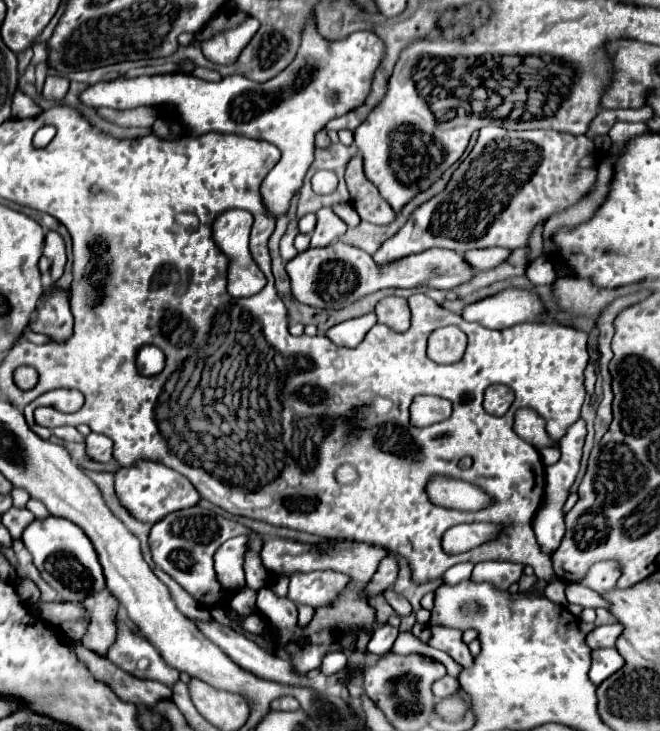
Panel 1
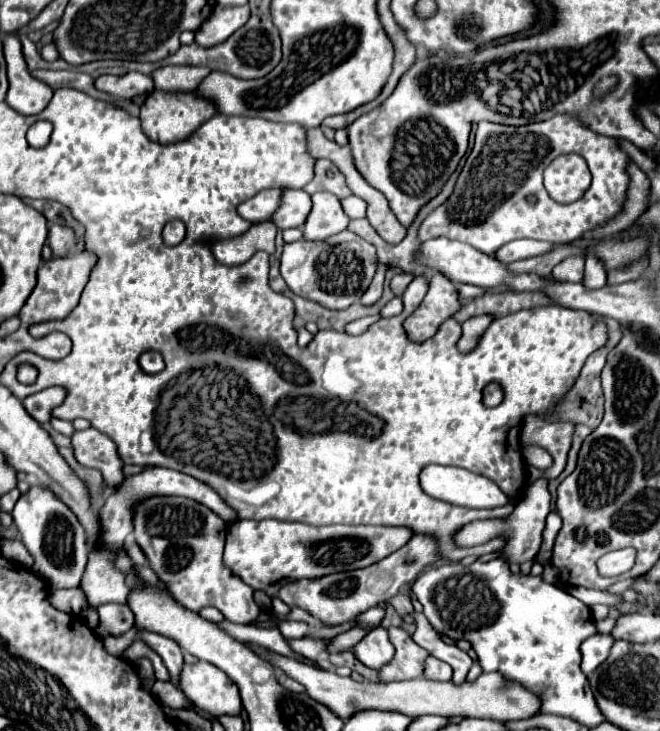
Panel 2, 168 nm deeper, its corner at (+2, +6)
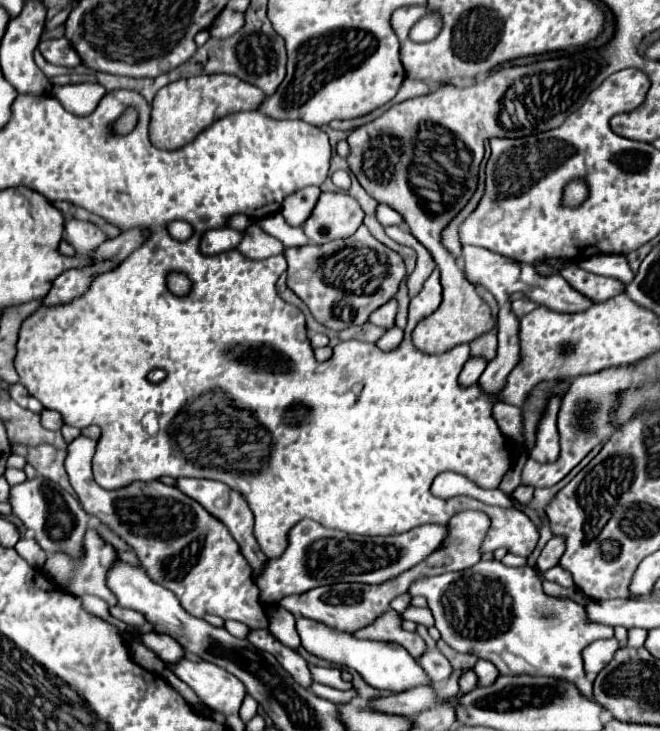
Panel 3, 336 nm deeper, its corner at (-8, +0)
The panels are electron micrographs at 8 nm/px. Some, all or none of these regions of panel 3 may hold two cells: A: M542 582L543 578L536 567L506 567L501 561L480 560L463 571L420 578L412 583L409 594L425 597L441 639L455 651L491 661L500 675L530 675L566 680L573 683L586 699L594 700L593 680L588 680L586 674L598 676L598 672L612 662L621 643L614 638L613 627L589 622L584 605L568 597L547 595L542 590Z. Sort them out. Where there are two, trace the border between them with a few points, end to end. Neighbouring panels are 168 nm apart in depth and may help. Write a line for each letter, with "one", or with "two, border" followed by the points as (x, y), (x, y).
A: two, border (613, 637), (594, 640), (581, 653), (583, 669), (586, 673)

